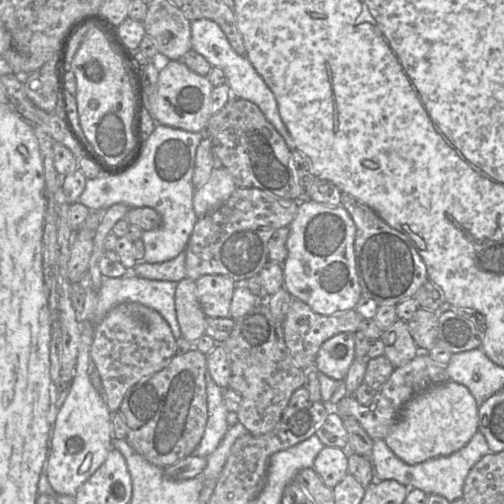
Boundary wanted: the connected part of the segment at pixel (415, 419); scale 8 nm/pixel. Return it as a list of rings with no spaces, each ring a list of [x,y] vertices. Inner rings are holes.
[[[450,380],[432,385],[402,406],[385,442],[400,460],[409,465],[451,455],[463,448],[478,431],[478,408],[475,398],[464,385]]]

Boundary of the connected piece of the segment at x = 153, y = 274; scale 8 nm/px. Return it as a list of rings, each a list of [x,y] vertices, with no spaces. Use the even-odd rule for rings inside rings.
[[[186,249],[175,258],[161,263],[138,261],[133,273],[139,277],[151,280],[180,281],[187,276],[185,270]]]

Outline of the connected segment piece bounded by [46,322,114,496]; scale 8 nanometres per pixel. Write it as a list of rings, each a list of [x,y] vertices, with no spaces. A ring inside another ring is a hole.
[[[90,322],[79,323],[80,345],[69,394],[57,413],[52,432],[50,426],[48,438],[46,474],[53,492],[57,495],[75,496],[80,486],[105,462],[109,452],[113,449],[111,411],[102,394],[90,381],[90,350],[96,325]],[[87,454],[92,455],[90,467],[85,473],[79,473],[79,468]]]

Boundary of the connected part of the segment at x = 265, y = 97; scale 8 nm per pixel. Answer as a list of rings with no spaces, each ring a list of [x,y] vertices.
[[[197,19],[192,21],[191,44],[192,49],[201,54],[213,67],[218,67],[224,72],[226,83],[231,89],[232,97],[246,99],[255,103],[264,113],[268,121],[281,134],[288,148],[293,151],[296,148],[296,144],[280,116],[278,102],[274,93],[248,58],[235,52],[221,27],[210,19]]]

